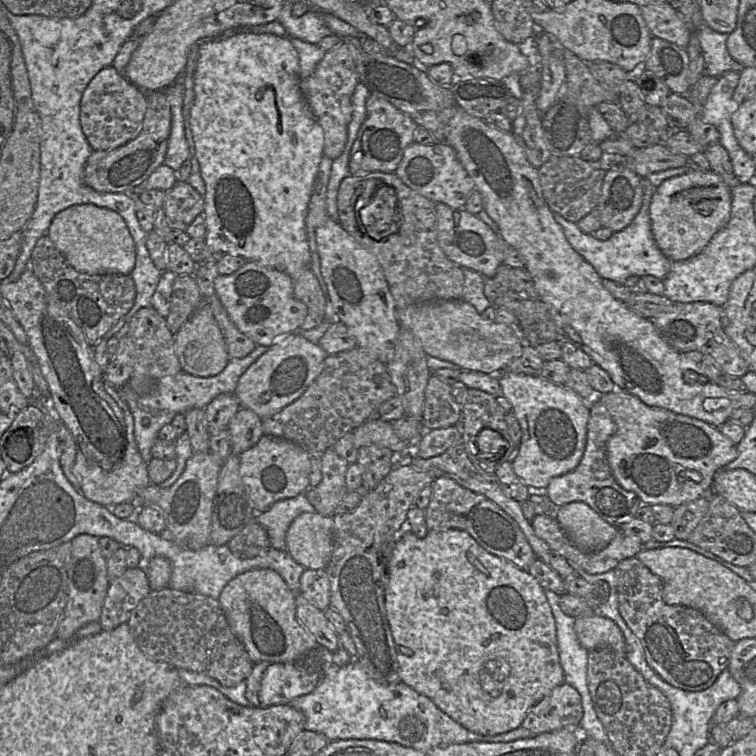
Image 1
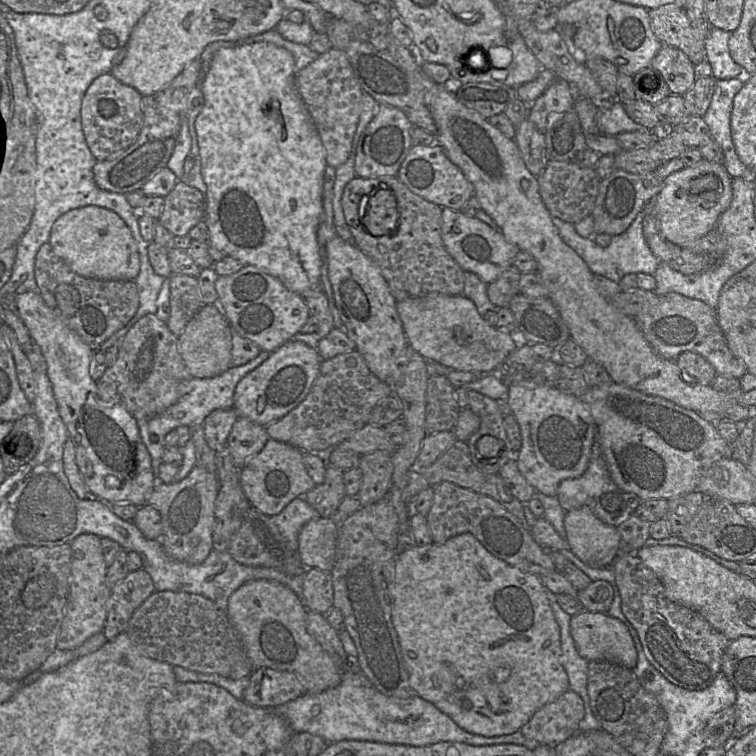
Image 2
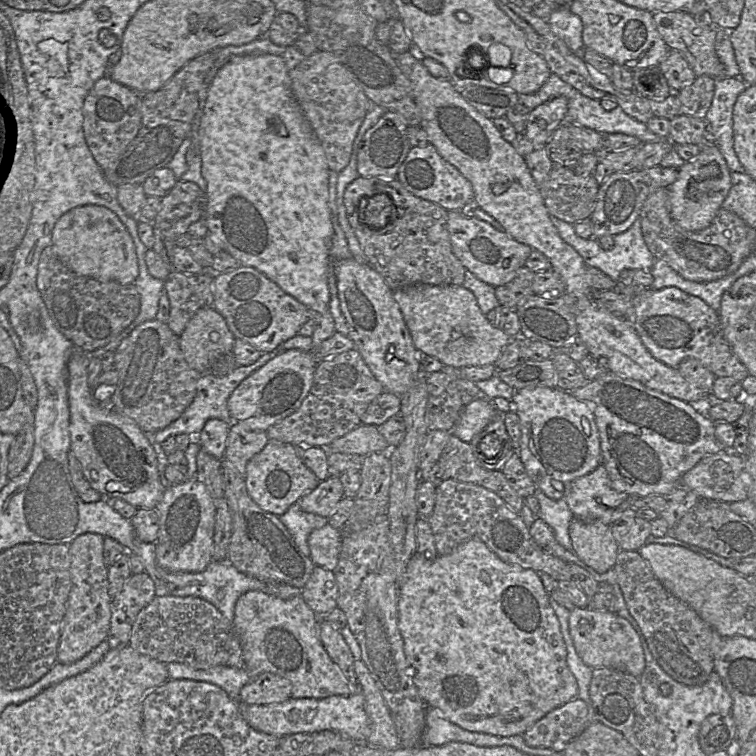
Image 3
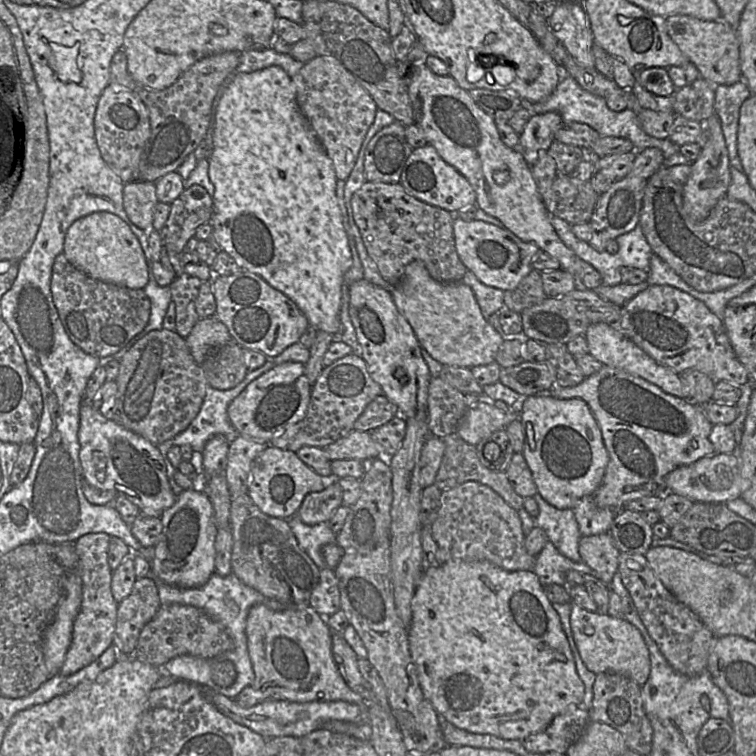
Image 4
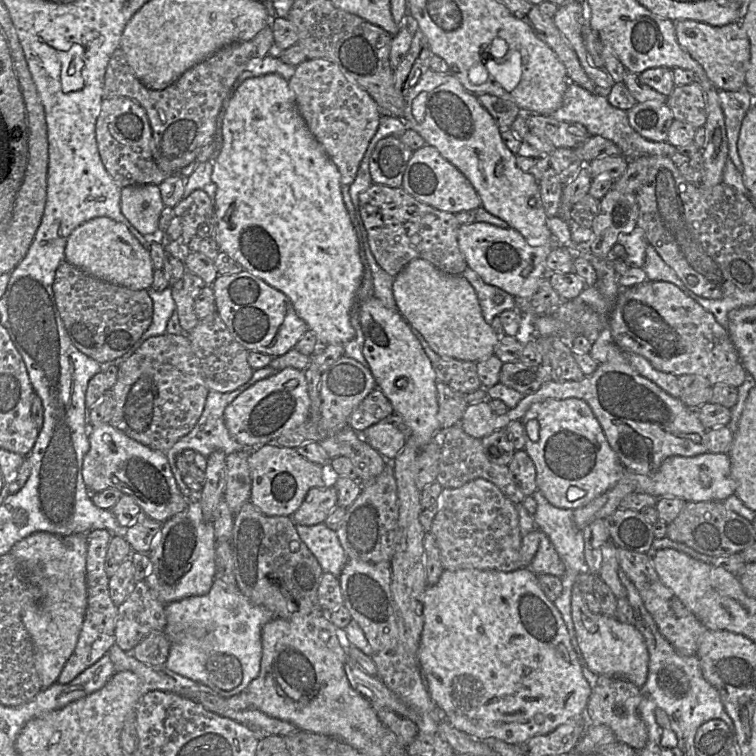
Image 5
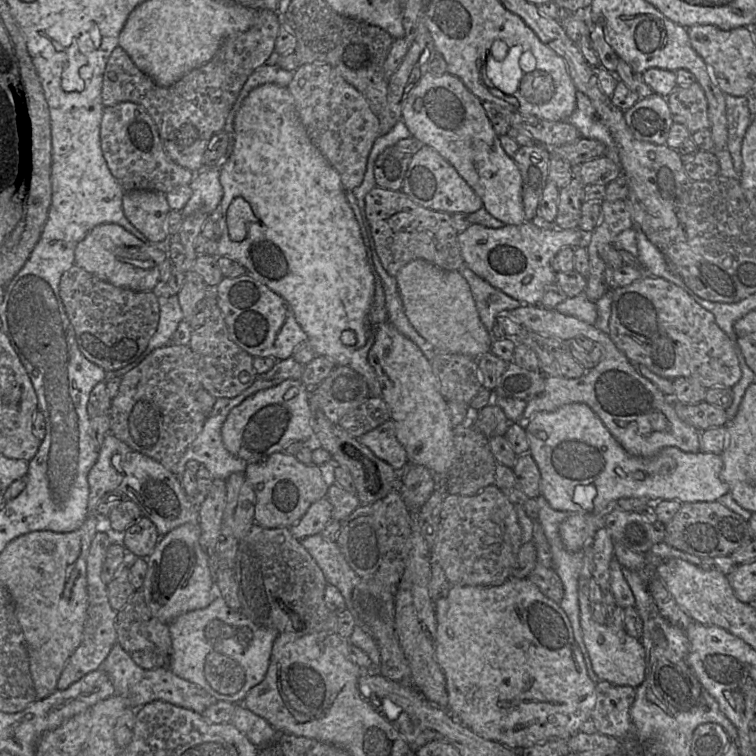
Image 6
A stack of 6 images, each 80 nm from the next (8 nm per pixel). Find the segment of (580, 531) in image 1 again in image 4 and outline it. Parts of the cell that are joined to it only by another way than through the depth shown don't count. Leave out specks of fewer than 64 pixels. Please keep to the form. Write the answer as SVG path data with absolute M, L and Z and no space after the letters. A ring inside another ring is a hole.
M608 532L581 536L579 540L581 561L598 574L598 579L609 587L614 574L618 571L620 551L616 548Z

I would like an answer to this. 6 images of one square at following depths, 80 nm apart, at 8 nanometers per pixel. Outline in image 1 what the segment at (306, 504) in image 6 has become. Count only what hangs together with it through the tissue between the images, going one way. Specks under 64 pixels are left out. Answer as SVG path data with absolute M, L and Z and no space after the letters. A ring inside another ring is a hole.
M266 434L240 458L239 474L249 503L256 513L269 509L275 502L305 493L310 488L312 455L298 444Z

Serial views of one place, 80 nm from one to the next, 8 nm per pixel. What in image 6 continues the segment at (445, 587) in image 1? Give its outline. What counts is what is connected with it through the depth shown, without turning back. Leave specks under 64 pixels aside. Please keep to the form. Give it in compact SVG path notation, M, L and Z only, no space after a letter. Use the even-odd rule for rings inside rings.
M509 577L502 585L490 587L451 585L448 595L438 599L434 606L437 620L435 657L446 678L448 712L475 734L485 740L498 742L509 749L525 749L551 739L569 740L581 732L591 720L596 703L596 684L588 676L570 621L560 606L544 596L529 579Z

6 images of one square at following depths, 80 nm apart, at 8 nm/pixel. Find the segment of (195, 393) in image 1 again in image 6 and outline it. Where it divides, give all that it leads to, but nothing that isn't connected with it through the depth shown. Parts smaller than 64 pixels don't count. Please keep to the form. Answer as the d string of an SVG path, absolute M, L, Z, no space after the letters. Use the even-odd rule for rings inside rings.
M259 376L253 382L253 384L241 392L239 395L233 398L216 398L216 402L213 405L213 408L209 415L206 417L202 431L197 436L192 444L190 444L184 453L183 457L179 460L177 465L174 467L174 475L180 480L183 472L185 471L186 463L189 460L195 460L200 464L204 465L211 474L211 479L221 479L227 480L227 478L234 472L243 472L245 473L247 468L247 462L237 458L230 454L227 449L224 447L221 435L221 429L224 421L226 420L227 415L235 406L239 405L247 397L255 394L256 392L270 388L272 386L278 385L278 380L267 380L260 378Z

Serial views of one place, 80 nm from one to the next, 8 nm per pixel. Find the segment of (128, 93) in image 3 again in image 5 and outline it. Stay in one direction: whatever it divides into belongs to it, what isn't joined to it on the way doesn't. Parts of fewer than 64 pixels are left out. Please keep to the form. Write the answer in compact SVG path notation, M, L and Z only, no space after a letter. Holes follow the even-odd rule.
M127 97L104 98L96 122L96 141L102 163L112 178L122 187L160 185L175 173L162 171L155 163L152 150L152 129L145 110Z

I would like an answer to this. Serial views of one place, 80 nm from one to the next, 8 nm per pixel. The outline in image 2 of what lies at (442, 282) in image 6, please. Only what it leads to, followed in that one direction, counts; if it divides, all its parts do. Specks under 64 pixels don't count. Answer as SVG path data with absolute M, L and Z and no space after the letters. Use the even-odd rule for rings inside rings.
M433 292L398 301L396 309L409 345L424 358L433 359L453 370L490 374L518 346L519 340L514 340L510 331L502 331L487 323L479 314L475 303L463 294L451 296Z

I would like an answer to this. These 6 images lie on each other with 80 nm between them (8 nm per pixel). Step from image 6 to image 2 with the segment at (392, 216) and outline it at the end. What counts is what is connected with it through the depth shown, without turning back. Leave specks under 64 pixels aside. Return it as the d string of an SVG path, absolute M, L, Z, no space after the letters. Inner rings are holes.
M356 176L344 187L341 205L345 222L354 244L380 269L395 300L422 297L437 292L444 295L460 295L464 290L464 270L445 248L441 236L442 207L413 193L397 176L362 178ZM380 189L394 192L399 212L397 229L388 235L374 237L359 222L360 202L363 196Z

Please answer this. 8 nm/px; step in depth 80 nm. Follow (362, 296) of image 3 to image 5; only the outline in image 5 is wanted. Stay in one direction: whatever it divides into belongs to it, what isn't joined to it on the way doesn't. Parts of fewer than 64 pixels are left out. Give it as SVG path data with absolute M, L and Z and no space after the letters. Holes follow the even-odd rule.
M372 296L359 304L359 320L364 333L363 355L369 369L391 402L394 414L399 415L421 450L440 437L441 427L437 419L437 375L432 362L415 336L412 327L398 310L387 308L380 299Z

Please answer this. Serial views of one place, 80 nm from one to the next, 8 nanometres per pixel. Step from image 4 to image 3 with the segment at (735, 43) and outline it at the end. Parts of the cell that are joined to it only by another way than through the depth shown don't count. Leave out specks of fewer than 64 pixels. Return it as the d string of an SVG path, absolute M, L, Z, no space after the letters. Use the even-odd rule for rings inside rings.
M681 11L656 12L652 14L656 30L660 37L670 50L677 50L684 57L697 77L705 75L716 80L732 78L725 77L724 65L719 60L715 50L718 27L711 24L707 17L695 17Z

